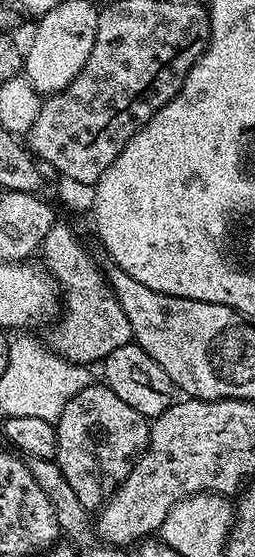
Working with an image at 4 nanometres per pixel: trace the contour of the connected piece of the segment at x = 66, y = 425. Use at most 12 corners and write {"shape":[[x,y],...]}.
{"shape":[[92,381],[60,413],[55,457],[98,509],[151,441],[148,416]]}

